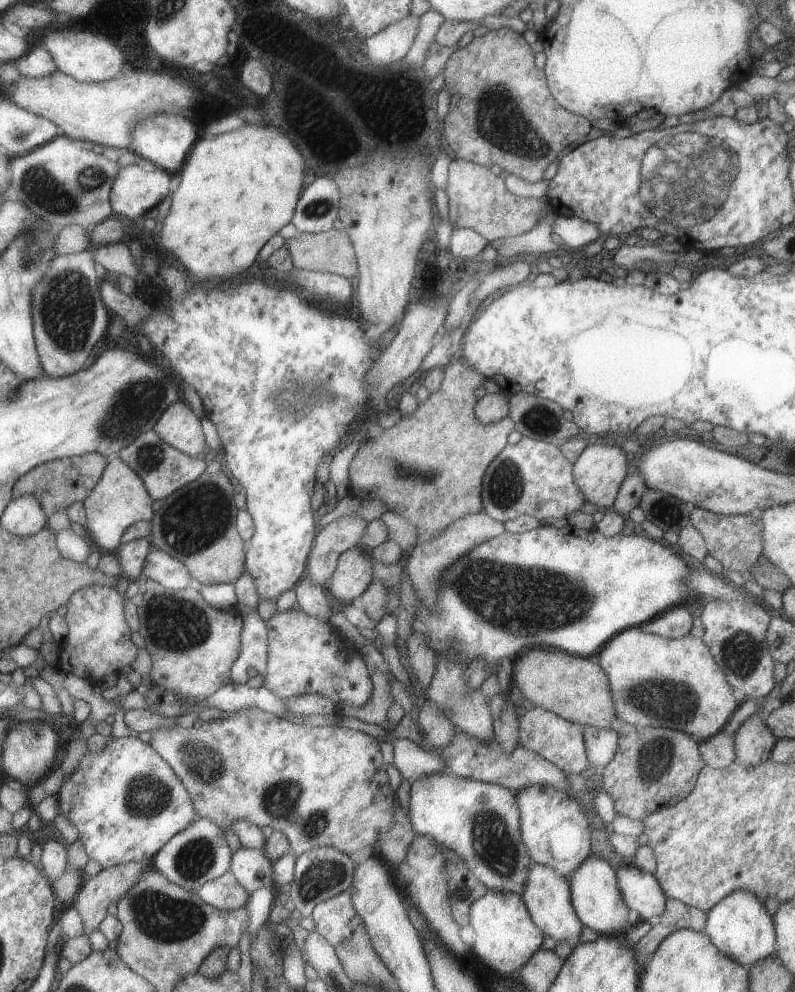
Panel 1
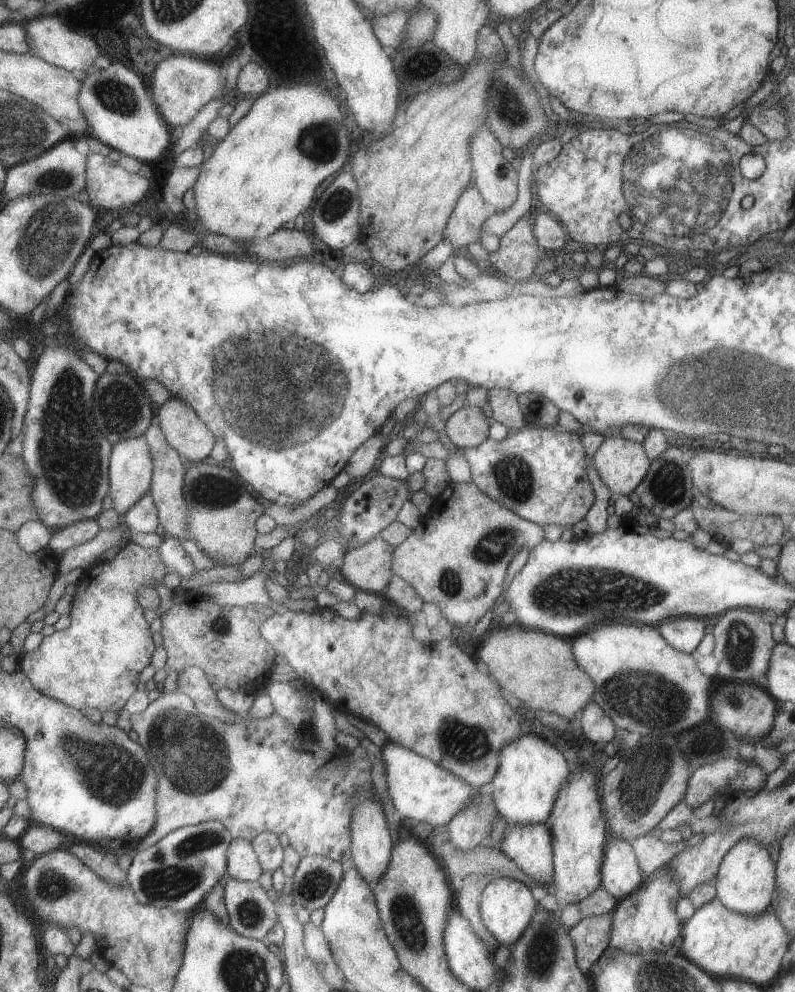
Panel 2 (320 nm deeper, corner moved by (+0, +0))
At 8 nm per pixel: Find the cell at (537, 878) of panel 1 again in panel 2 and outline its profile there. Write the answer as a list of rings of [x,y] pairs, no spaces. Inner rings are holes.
[[[545,823],[507,825],[498,848],[531,879],[552,882],[552,836]]]

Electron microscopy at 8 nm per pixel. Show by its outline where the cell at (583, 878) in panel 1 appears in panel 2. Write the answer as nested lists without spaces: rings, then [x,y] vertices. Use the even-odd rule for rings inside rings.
[[[576,768],[576,772],[570,772],[568,779],[559,787],[551,812],[544,820],[552,836],[553,895],[564,904],[578,903],[601,886],[600,864],[606,843],[606,823],[597,797],[597,786],[594,774],[589,768]]]

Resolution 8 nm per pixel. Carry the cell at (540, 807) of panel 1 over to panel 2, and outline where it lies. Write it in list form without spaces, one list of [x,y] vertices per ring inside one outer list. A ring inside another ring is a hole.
[[[520,734],[500,750],[489,790],[496,811],[507,825],[544,823],[551,812],[559,787],[569,775],[569,767],[561,752],[539,735]]]

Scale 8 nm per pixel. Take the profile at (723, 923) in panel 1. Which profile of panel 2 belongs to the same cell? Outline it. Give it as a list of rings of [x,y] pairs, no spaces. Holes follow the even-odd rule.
[[[749,837],[729,847],[719,863],[714,878],[716,897],[726,909],[742,915],[760,915],[769,908],[776,888],[776,862],[771,860],[767,847]]]

